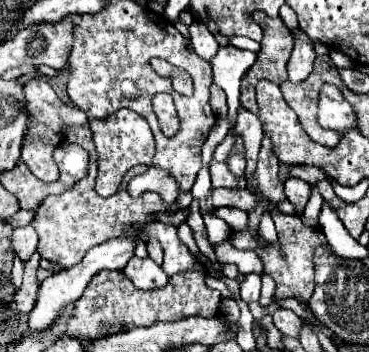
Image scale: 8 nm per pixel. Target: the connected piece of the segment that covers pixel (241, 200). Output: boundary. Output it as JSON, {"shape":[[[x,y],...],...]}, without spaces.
{"shape":[[[215,189],[213,191],[215,209],[217,207],[235,207],[241,211],[251,211],[255,207],[255,197],[249,189]]]}

